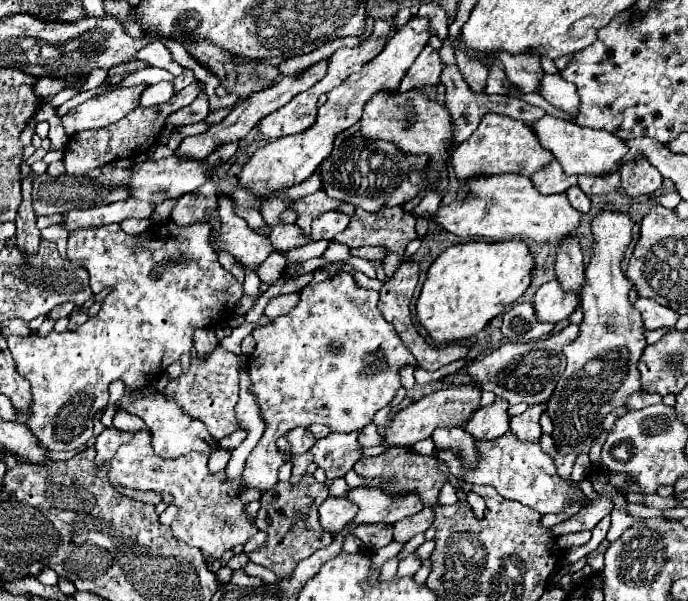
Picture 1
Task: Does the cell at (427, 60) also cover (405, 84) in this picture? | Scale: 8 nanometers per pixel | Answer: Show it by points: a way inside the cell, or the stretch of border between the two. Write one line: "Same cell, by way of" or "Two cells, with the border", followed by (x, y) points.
Same cell, by way of (412, 75)

